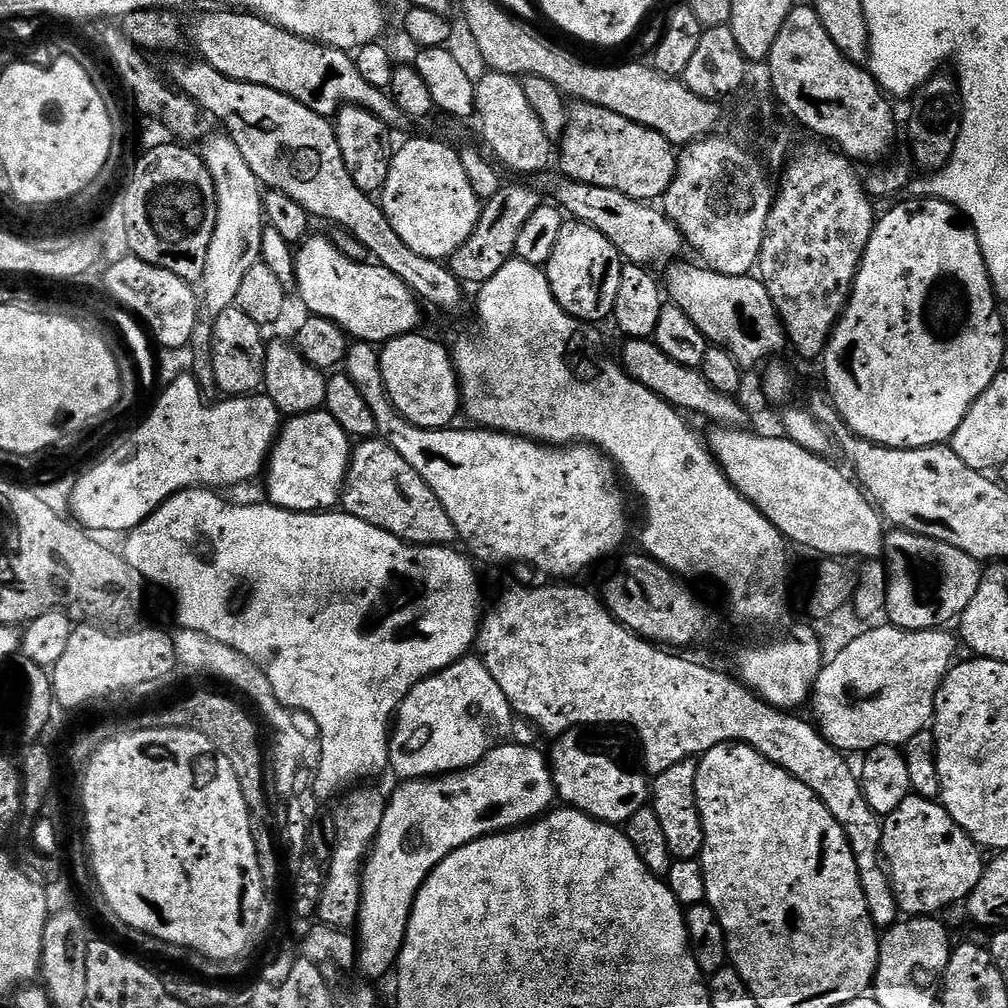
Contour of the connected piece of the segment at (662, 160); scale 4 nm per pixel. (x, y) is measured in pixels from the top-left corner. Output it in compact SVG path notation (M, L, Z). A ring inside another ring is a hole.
M573 103L568 109L568 125L564 131L564 136L558 142L558 164L562 167L563 175L569 176L572 180L578 182L586 182L590 186L606 186L606 190L622 190L622 194L626 194L630 198L641 202L656 202L663 197L664 192L670 186L670 182L674 182L676 177L676 158L677 149L666 138L662 138L662 134L658 134L658 130L650 130L646 126L642 126L638 122L630 122L630 118L622 118L622 114L614 114L614 110L606 110L602 106L594 106L593 104Z

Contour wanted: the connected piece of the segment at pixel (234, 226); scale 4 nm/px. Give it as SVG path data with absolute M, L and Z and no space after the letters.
M217 130L213 136L205 135L202 140L202 155L214 178L216 191L216 225L214 238L206 250L206 270L200 296L203 307L215 317L222 310L233 307L238 289L242 287L242 278L250 266L261 263L264 218L264 198L260 179L246 166L246 158L238 151L238 146L228 137L227 132Z

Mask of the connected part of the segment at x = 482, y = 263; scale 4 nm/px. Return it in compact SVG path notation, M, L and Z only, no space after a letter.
M524 184L501 187L500 192L483 205L480 220L474 226L470 238L466 238L466 242L462 242L462 246L458 246L456 253L450 257L450 267L461 285L485 284L494 278L494 274L498 274L498 270L502 270L502 266L506 266L508 260L515 257L518 233L522 231L522 226L526 226L530 214L534 214L534 210L538 210L542 203L541 193L533 188L527 188Z

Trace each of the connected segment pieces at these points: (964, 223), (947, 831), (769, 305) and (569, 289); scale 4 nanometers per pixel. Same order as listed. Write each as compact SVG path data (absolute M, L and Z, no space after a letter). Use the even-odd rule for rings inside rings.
M932 195L932 196L928 196L928 197L926 197L926 198L925 198L925 200L904 200L904 201L902 201L902 202L901 202L901 204L896 204L896 205L894 205L894 206L893 206L893 208L892 208L892 209L890 209L890 210L889 210L889 212L888 212L888 213L886 213L886 214L885 214L885 216L884 216L884 213L883 213L883 215L881 215L881 216L880 216L880 217L879 217L879 219L877 219L877 221L876 221L876 225L875 225L875 226L874 226L874 234L870 234L870 242L869 242L869 243L868 243L868 245L867 245L867 246L866 246L866 250L865 250L865 251L864 251L864 253L863 253L863 254L862 254L862 262L861 262L861 263L860 263L860 265L859 265L859 266L858 266L858 274L857 274L857 275L856 275L856 280L855 280L855 281L854 281L854 282L853 282L853 283L852 283L852 292L851 292L851 294L849 294L849 298L848 298L848 304L847 304L847 305L846 305L846 306L845 306L845 308L844 308L844 312L843 312L843 313L842 313L842 314L841 314L841 316L840 316L840 319L839 319L839 320L838 320L838 321L837 321L837 323L836 323L836 326L835 326L835 328L834 328L834 329L833 329L833 331L832 331L832 334L831 334L831 336L830 336L830 337L829 337L829 339L828 339L828 344L827 344L827 348L826 348L826 349L825 349L825 350L824 350L824 353L823 353L823 355L822 355L822 363L823 363L823 362L824 362L824 380L825 380L825 382L826 382L826 383L828 383L828 388L827 388L827 387L826 387L826 392L827 392L827 395L828 395L828 396L829 396L829 397L830 397L830 399L831 399L831 401L832 401L832 405L833 405L833 406L835 406L835 408L836 408L836 412L837 412L837 414L839 414L839 415L840 415L840 419L841 419L841 421L843 421L843 423L844 423L844 424L845 424L845 425L846 425L846 424L847 424L847 423L848 423L848 426L849 426L849 428L847 428L847 429L848 429L848 430L849 430L849 431L850 431L850 432L851 432L851 433L852 433L852 434L853 434L853 435L855 435L855 436L860 436L860 437L862 437L862 438L863 438L863 440L869 440L869 441L870 441L870 443L872 443L872 444L881 444L881 445L882 445L882 446L886 446L886 447L887 447L887 448L935 448L935 447L937 447L937 446L940 446L940 445L943 445L943 444L944 444L944 443L945 443L945 442L948 442L948 441L951 441L951 438L952 438L952 435L953 435L953 434L955 434L955 432L956 432L956 431L957 431L957 430L958 430L958 426L962 426L962 418L966 418L966 414L967 414L967 413L968 413L968 411L969 411L969 410L970 410L970 406L974 406L974 402L975 402L975 401L976 401L976 399L977 399L977 398L978 398L978 397L979 397L979 396L981 396L981 394L983 394L983 392L984 392L984 391L985 391L985 390L986 390L986 386L990 386L990 382L994 382L994 378L995 378L995 377L996 377L996 376L997 376L997 374L999 374L999 373L1000 373L1000 371L1001 371L1001 370L1002 370L1002 369L1003 369L1003 368L1004 368L1004 367L1005 367L1005 364L1004 364L1004 332L1006 332L1006 325L1005 325L1005 324L1004 324L1004 323L1003 323L1003 322L1002 322L1002 318L1001 318L1001 317L1000 317L1000 313L1001 313L1001 309L1000 309L1000 308L999 308L999 307L997 307L997 308L996 308L996 304L997 304L997 305L998 305L998 297L997 297L997 295L996 295L996 293L995 293L995 291L994 291L994 289L993 289L993 287L992 287L992 280L991 280L991 279L990 279L990 277L988 277L988 271L987 271L987 270L986 270L986 262L985 262L985 261L984 261L984 255L983 255L983 254L982 254L982 246L981 246L981 245L980 245L980 243L979 243L979 242L978 242L978 238L977 238L977 237L976 237L976 232L975 232L975 230L973 230L973 229L972 229L972 226L971 226L971 224L969 224L969 223L968 223L968 221L967 221L967 220L965 220L965 219L964 219L964 217L963 217L963 216L961 216L961 215L960 215L960 212L959 212L959 210L957 210L957 209L956 209L956 207L955 207L955 206L953 206L953 204L951 204L951 203L950 203L950 202L946 202L946 201L945 201L945 200L942 200L942 199L939 199L939 198L937 198L937 197L936 197L936 196L935 196L935 195Z
M918 795L905 798L902 806L894 810L883 821L884 837L882 838L882 859L892 877L892 888L896 891L896 901L901 913L908 918L932 918L943 908L951 904L967 901L968 895L976 889L986 867L985 857L982 855L980 845L970 839L950 818L943 804L935 800L927 800Z
M673 262L667 265L665 276L662 276L666 285L666 296L671 303L678 306L702 330L702 334L708 340L709 345L724 348L745 370L751 370L755 364L763 365L771 361L776 355L775 352L786 348L786 335L783 322L780 320L779 312L775 309L774 302L771 301L770 294L766 286L755 275L727 276L718 274L714 269L696 264L680 264L684 262Z
M569 219L562 226L554 254L550 254L546 265L550 290L554 290L558 306L562 306L562 310L574 318L589 322L609 319L614 302L618 302L618 282L622 282L625 263L624 257L614 242L606 238L606 234L598 234L594 226L584 224L581 220Z

